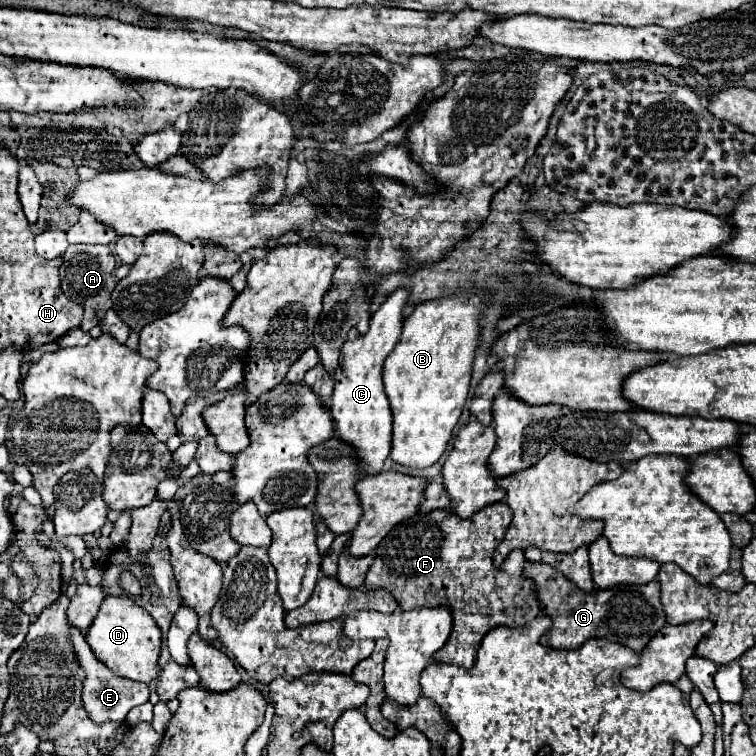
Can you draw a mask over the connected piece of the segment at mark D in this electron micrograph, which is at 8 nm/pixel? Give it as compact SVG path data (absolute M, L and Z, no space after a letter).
M108 595L100 605L100 611L90 629L86 631L86 639L98 659L102 659L116 675L142 683L150 683L158 677L158 657L162 645L160 629L154 619L130 597Z

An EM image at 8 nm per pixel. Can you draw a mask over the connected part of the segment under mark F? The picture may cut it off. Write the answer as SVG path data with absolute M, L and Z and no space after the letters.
M498 501L492 503L480 511L476 511L472 517L462 519L450 509L434 509L428 513L418 513L402 523L398 523L376 547L376 559L372 567L366 573L366 587L368 589L388 589L398 605L406 609L418 609L418 607L434 607L434 605L448 605L452 607L454 617L454 629L450 633L450 639L446 645L434 653L434 661L440 663L456 663L462 667L470 667L476 659L476 651L480 647L482 637L500 625L506 627L520 627L530 623L538 613L538 599L534 599L534 583L522 575L524 571L524 551L514 549L508 559L502 563L502 567L492 565L492 553L496 549L496 543L504 539L504 531L508 529L512 519L512 511L506 503Z

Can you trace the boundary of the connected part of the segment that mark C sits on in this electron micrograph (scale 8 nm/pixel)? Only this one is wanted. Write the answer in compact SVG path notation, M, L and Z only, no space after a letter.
M396 289L386 297L380 309L370 319L368 333L358 333L358 329L350 331L348 341L342 347L340 367L334 373L334 395L330 401L332 419L336 425L336 437L348 441L358 449L358 459L362 473L376 475L382 471L384 459L390 455L390 437L392 437L392 411L386 399L384 383L382 383L382 369L384 359L392 353L400 339L402 321L404 321L404 307L408 303L408 289Z

